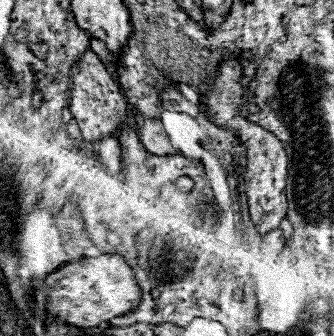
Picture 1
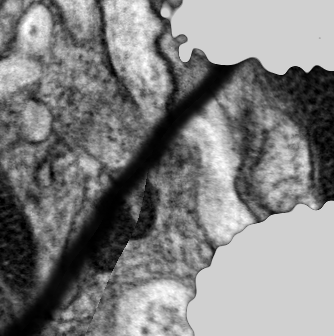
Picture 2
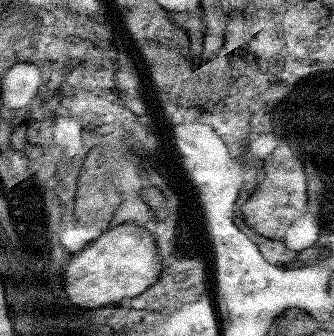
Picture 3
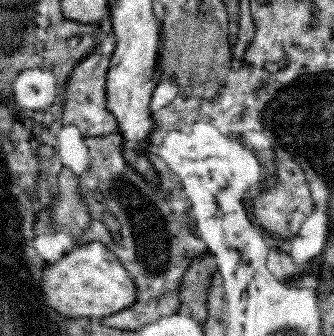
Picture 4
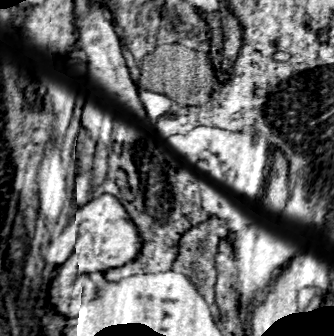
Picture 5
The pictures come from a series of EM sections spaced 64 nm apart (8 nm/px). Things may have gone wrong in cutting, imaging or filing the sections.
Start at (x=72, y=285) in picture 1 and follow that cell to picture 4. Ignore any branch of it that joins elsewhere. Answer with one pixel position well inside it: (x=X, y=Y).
(x=95, y=283)

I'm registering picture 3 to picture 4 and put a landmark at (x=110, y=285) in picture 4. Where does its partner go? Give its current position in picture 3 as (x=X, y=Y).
(x=136, y=264)

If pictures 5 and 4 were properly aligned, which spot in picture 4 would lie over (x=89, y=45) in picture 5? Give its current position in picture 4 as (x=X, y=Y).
(x=122, y=15)

